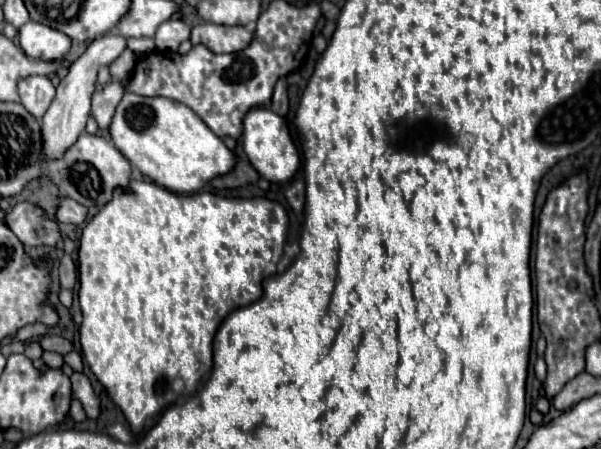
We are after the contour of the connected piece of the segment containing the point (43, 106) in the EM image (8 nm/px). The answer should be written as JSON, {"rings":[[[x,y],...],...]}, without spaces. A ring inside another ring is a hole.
{"rings":[[[28,76],[18,82],[22,106],[38,120],[38,112],[46,112],[54,100],[56,88],[46,76]]]}

